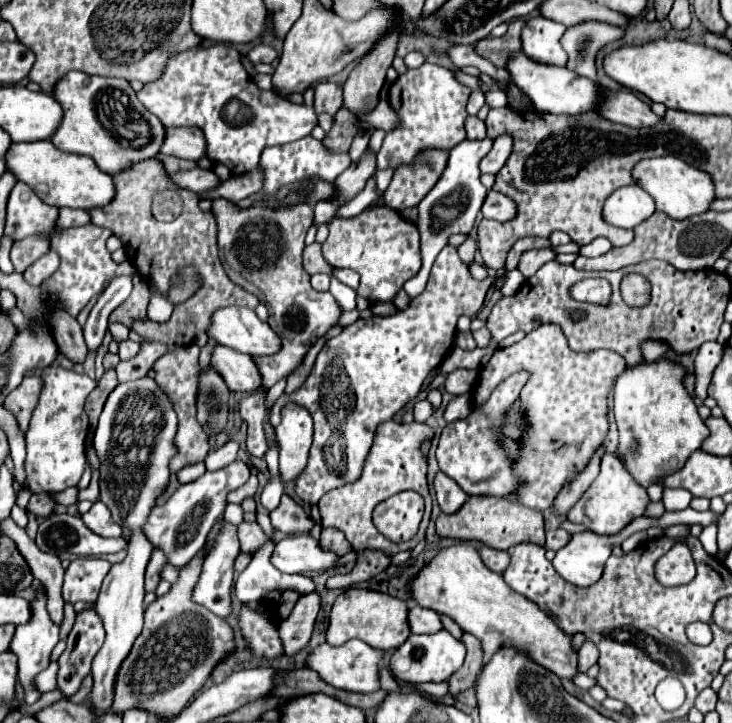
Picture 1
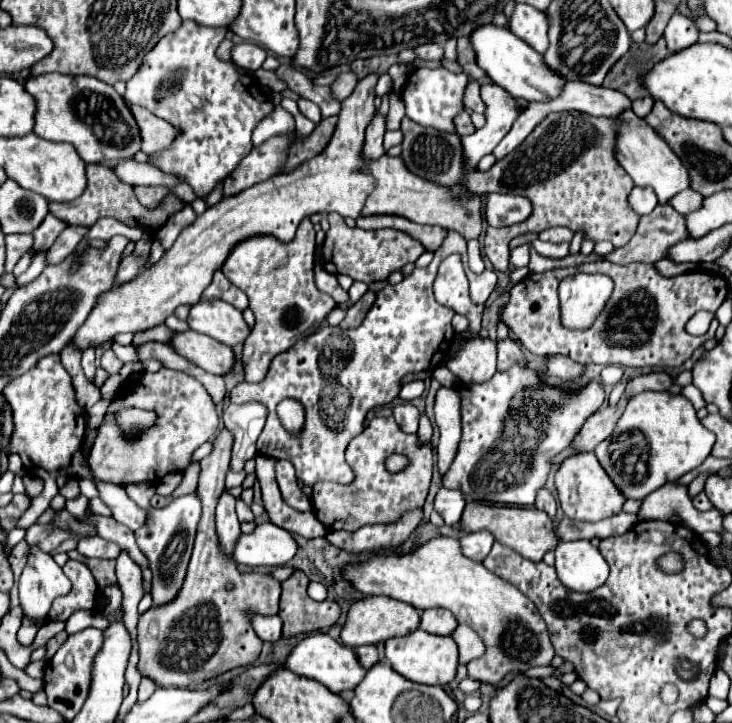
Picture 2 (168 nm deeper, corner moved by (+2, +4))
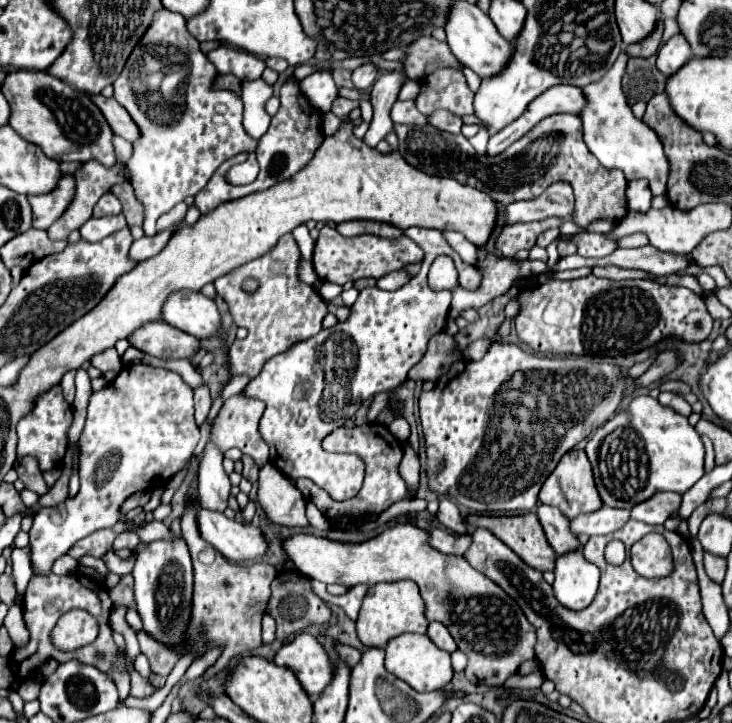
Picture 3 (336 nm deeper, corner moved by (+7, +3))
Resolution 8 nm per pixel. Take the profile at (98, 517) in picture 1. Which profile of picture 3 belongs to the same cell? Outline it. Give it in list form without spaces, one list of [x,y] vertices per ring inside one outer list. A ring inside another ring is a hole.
[[[124,532],[124,534],[120,534],[120,536],[114,540],[114,548],[136,550],[138,544],[140,544],[140,538],[138,538],[138,534],[134,534],[134,532]]]

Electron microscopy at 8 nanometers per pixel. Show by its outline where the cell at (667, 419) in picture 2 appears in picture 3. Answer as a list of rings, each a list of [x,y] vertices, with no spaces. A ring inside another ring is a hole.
[[[638,396],[630,402],[626,410],[620,410],[614,418],[610,418],[604,426],[594,430],[586,442],[586,454],[594,470],[594,482],[604,506],[612,508],[632,508],[656,492],[676,492],[684,494],[704,476],[704,444],[688,424],[688,418],[660,406],[650,396]]]

